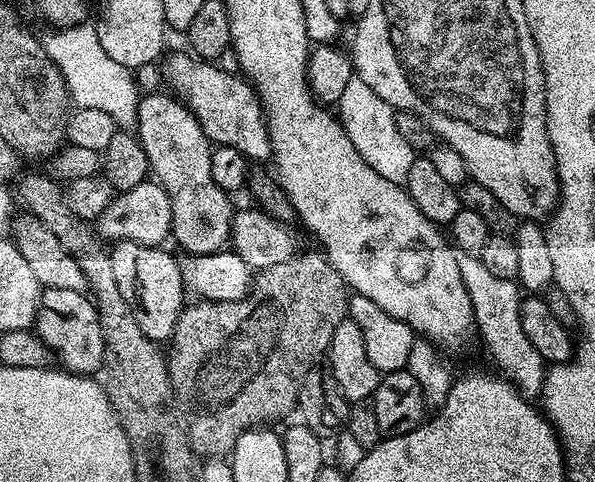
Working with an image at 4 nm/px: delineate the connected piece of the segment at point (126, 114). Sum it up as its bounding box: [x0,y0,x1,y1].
[41,23,141,130]

